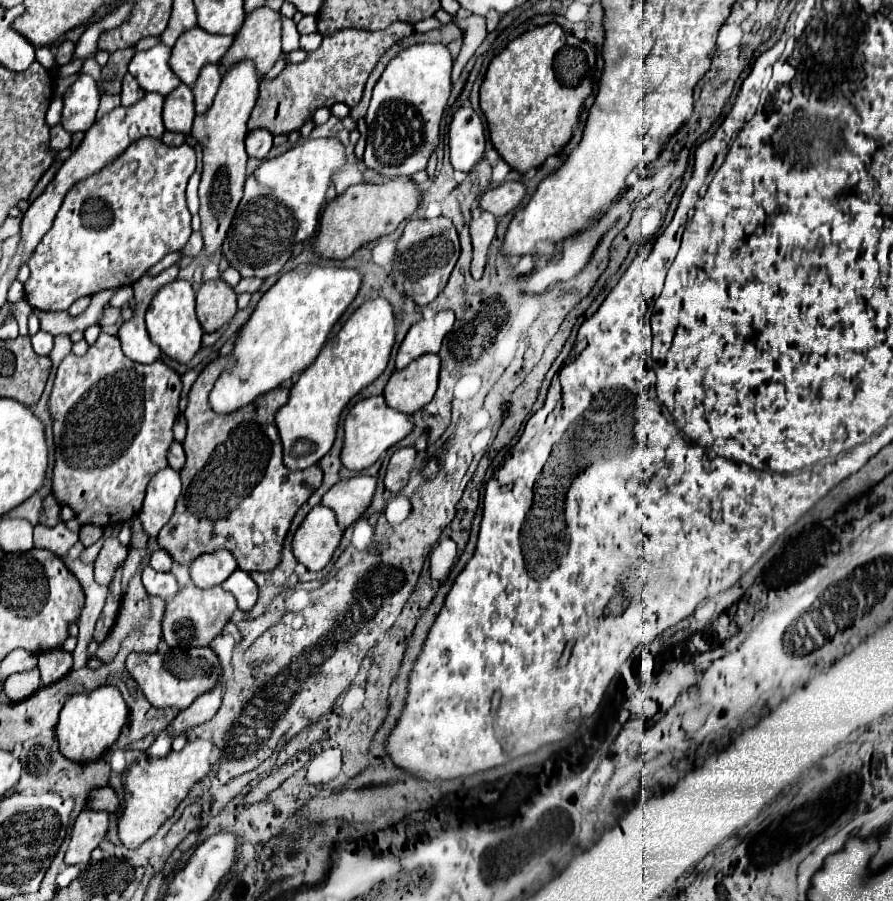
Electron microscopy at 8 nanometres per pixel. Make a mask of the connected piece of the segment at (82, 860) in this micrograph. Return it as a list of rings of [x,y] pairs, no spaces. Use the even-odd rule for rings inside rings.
[[[83,809],[73,823],[71,841],[65,853],[65,865],[87,865],[91,851],[107,835],[109,813]]]

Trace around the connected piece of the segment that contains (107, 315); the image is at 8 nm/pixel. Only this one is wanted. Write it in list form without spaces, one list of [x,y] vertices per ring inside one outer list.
[[[105,307],[101,317],[99,317],[99,327],[107,327],[107,325],[113,325],[117,319],[121,317],[121,309],[115,309],[115,307]]]

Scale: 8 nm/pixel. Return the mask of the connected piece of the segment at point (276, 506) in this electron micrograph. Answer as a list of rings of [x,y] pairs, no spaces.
[[[223,357],[209,363],[189,391],[189,403],[183,413],[187,419],[187,437],[183,441],[187,461],[183,469],[179,471],[183,481],[183,491],[179,495],[175,515],[169,519],[167,527],[159,531],[157,541],[159,541],[159,547],[167,549],[169,555],[181,565],[189,565],[195,557],[203,553],[215,553],[219,549],[227,549],[235,555],[239,569],[247,573],[271,571],[279,563],[283,539],[287,535],[293,515],[309,499],[309,495],[321,485],[323,473],[317,465],[303,471],[291,471],[283,465],[283,451],[281,451],[277,425],[275,425],[275,413],[279,407],[287,403],[287,395],[289,395],[287,387],[279,387],[273,393],[265,393],[257,397],[251,405],[241,407],[231,415],[215,415],[211,411],[207,397],[213,389],[213,383],[225,369],[227,361],[229,359]]]

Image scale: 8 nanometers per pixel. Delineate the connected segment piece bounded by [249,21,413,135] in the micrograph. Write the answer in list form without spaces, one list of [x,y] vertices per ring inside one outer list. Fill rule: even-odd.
[[[397,21],[381,31],[343,29],[335,35],[323,37],[321,47],[317,51],[311,51],[303,63],[289,63],[275,79],[261,79],[259,99],[251,113],[249,129],[267,129],[273,135],[291,133],[295,129],[301,129],[301,125],[319,107],[331,107],[339,101],[349,107],[355,107],[361,101],[371,67],[375,67],[375,63],[391,45],[395,45],[411,33],[411,23]]]

